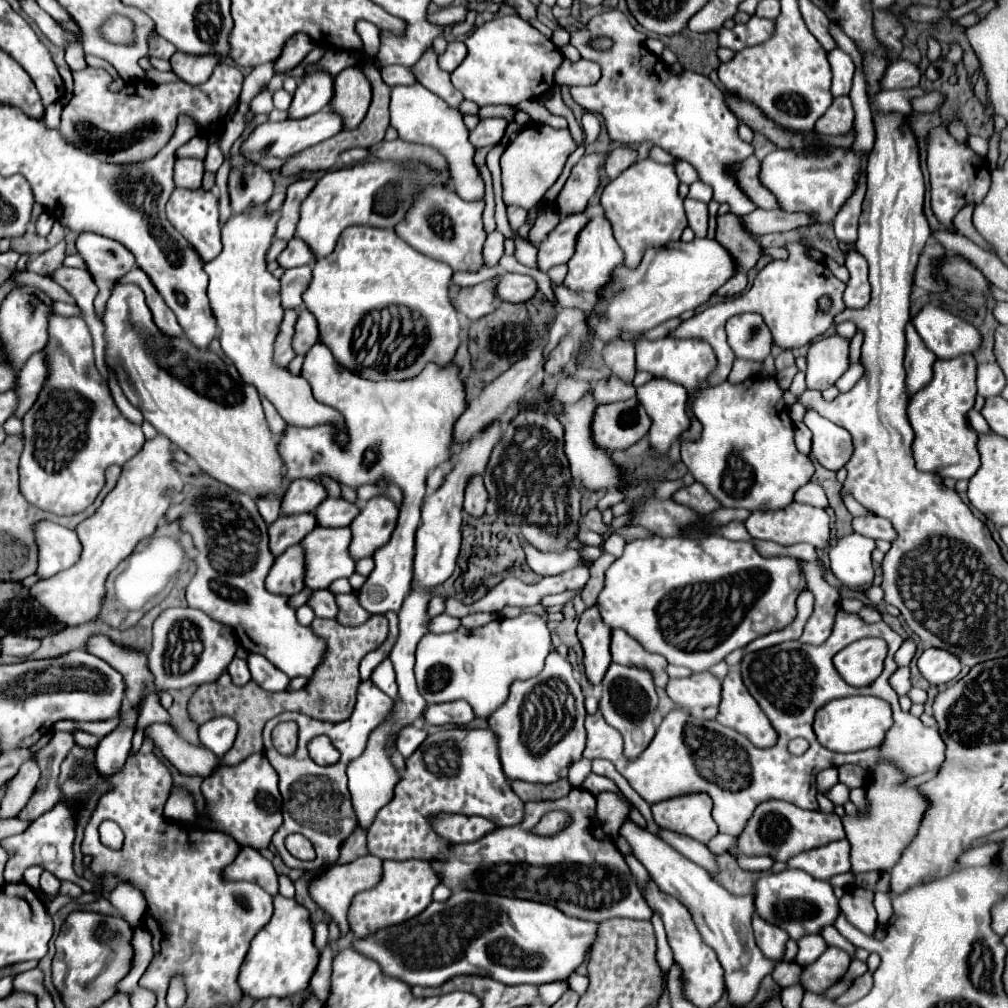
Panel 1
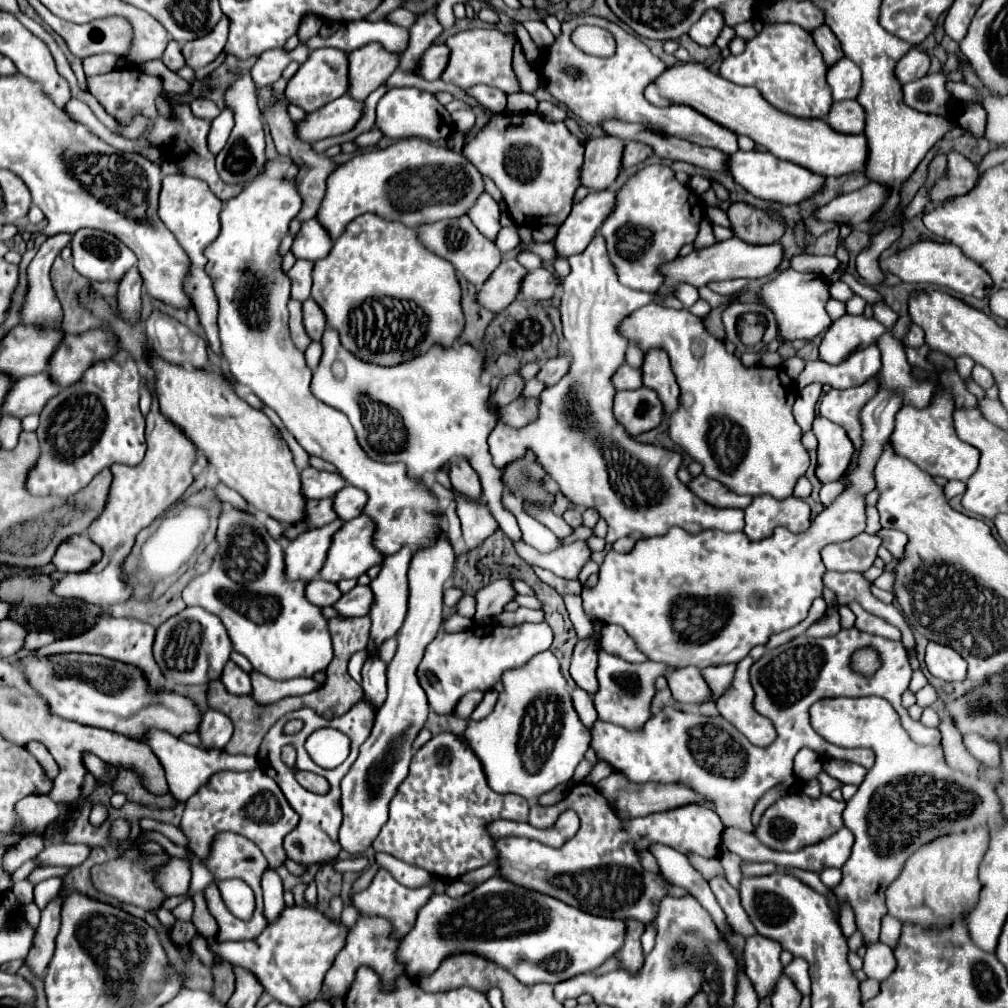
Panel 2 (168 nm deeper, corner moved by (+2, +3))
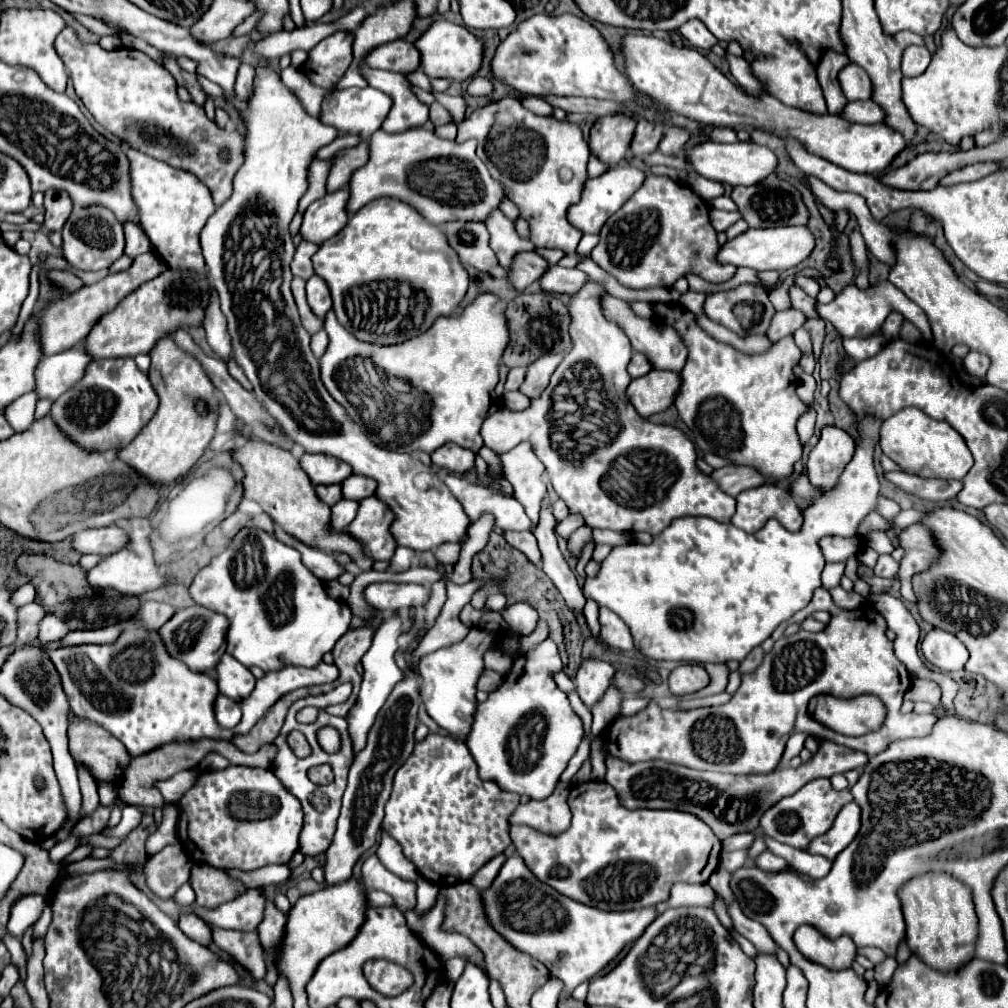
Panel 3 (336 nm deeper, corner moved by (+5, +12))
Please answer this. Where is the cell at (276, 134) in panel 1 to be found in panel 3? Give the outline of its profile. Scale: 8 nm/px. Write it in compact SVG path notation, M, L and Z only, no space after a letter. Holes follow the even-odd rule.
M365 87L365 89L343 89L343 91L333 91L325 97L323 101L323 111L321 111L321 121L325 121L327 125L337 127L343 133L357 133L363 139L369 139L383 123L383 119L387 117L389 109L391 109L393 101L389 101L389 97L385 93L381 93L379 89L373 87Z

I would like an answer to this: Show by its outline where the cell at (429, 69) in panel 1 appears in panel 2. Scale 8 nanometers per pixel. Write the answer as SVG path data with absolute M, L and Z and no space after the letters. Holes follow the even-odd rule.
M434 10L424 12L410 28L410 44L400 58L400 70L408 74L416 74L416 62L422 58L424 50L428 50L428 46L432 46L440 34L442 34L442 26L438 24Z

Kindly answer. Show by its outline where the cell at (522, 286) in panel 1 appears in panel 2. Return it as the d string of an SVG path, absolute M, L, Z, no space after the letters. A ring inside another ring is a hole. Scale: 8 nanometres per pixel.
M540 268L540 270L534 270L534 272L528 272L524 276L524 282L520 284L520 296L526 298L526 300L548 300L554 296L554 290L556 290L556 280L554 276Z

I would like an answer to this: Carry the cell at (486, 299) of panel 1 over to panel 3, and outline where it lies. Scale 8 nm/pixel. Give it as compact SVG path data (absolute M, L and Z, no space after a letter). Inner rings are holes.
M519 253L509 271L509 281L517 291L523 291L545 273L549 263L539 253Z

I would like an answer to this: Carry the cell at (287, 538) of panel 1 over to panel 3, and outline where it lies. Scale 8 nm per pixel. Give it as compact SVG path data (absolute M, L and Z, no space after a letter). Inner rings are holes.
M317 485L315 491L317 491L317 497L319 497L321 501L325 501L329 507L343 499L341 485Z

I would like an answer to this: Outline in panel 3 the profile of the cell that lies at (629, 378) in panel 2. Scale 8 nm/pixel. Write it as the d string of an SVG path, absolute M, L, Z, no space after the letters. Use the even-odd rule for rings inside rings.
M633 353L631 363L629 363L629 375L631 377L643 377L653 369L653 365L649 365L649 359L643 353Z

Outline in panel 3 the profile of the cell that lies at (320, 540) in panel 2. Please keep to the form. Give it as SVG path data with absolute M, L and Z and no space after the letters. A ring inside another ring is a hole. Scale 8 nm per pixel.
M341 499L337 505L333 505L333 515L331 515L331 525L335 529L343 529L347 527L355 515L357 515L357 509L359 509L359 503L357 501L349 501L349 499Z

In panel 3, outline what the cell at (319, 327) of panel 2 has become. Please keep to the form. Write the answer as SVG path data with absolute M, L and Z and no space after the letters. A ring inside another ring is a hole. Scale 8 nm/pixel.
M313 275L307 281L307 301L313 309L315 315L319 315L321 319L325 317L325 313L331 309L331 293L329 287L325 285L325 281L317 275Z

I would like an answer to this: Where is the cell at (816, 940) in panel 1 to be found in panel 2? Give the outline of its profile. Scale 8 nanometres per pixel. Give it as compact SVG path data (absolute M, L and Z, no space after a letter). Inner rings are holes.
M794 958L784 972L794 980L794 984L798 986L798 990L806 996L810 994L810 978L808 978L808 962L804 962L804 958Z

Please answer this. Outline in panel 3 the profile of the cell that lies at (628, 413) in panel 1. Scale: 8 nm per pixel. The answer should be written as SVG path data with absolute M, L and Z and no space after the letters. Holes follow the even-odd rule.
M653 369L645 377L631 381L627 397L641 417L651 417L673 405L679 387L681 375L677 371Z

